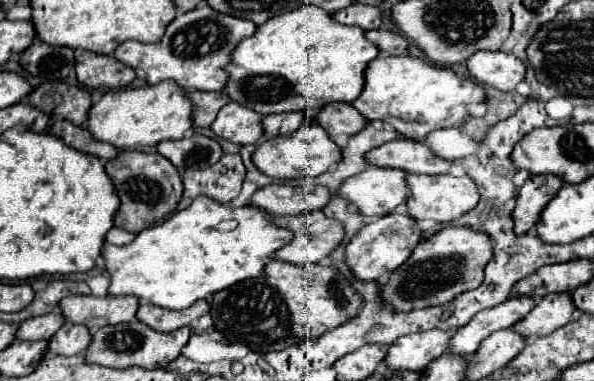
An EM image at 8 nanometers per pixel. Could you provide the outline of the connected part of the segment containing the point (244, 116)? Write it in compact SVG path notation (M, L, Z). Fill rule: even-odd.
M228 103L218 113L216 121L212 123L212 131L218 137L224 137L232 143L256 143L260 137L264 137L264 117L244 105Z

